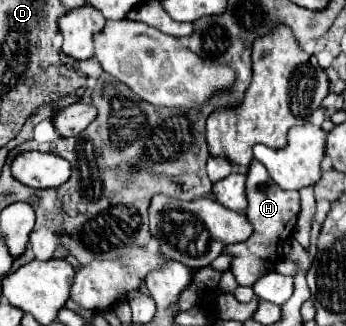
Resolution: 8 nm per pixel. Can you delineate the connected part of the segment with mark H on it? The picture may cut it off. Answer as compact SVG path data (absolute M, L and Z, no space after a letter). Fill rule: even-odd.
M251 161L245 181L245 195L247 195L247 219L253 225L253 233L243 243L233 243L225 247L223 253L231 257L231 273L235 275L239 285L253 285L261 275L267 273L275 263L284 258L283 245L292 236L297 213L299 213L299 191L285 191L279 189L277 183L271 183L267 169L259 161Z

